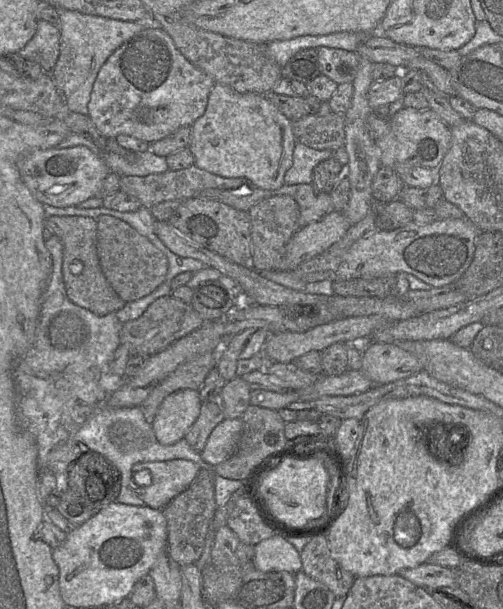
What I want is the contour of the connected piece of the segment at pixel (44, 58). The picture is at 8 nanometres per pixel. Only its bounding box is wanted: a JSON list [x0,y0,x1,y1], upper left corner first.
[19,20,60,74]

